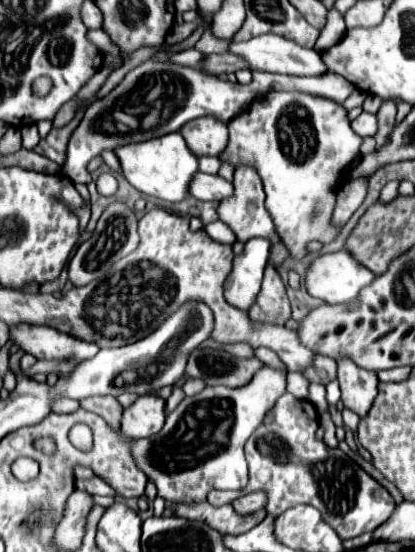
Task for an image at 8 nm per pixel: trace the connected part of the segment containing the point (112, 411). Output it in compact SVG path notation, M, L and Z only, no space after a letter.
M88 397L80 401L86 411L94 411L100 417L104 417L112 427L120 427L120 415L122 407L114 397Z

